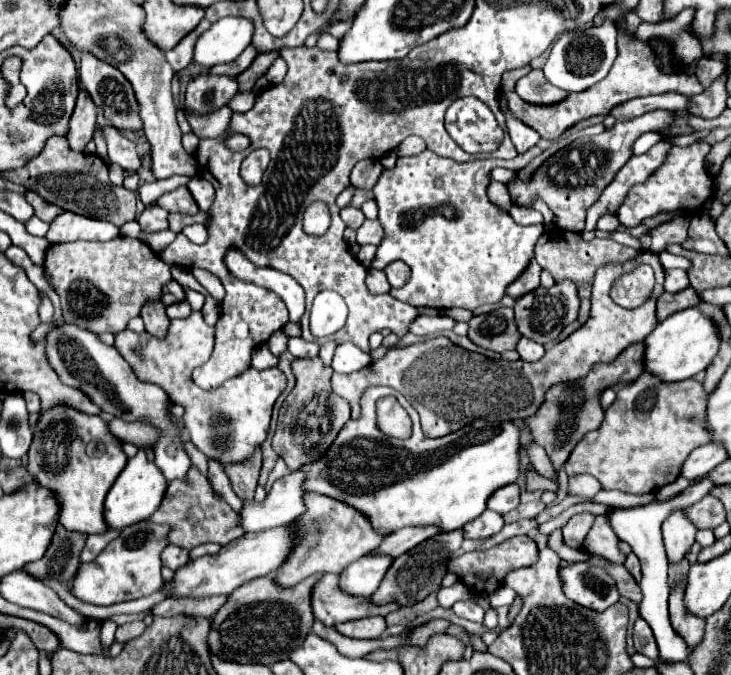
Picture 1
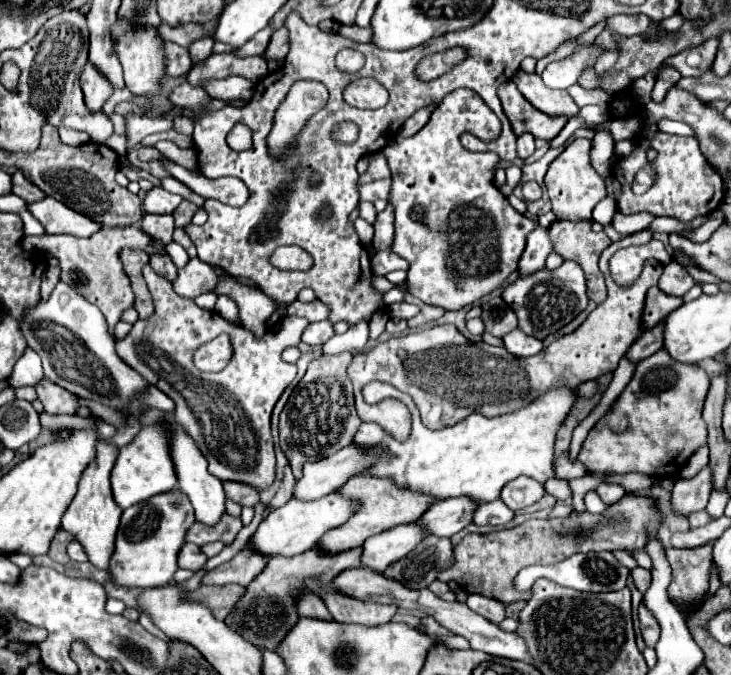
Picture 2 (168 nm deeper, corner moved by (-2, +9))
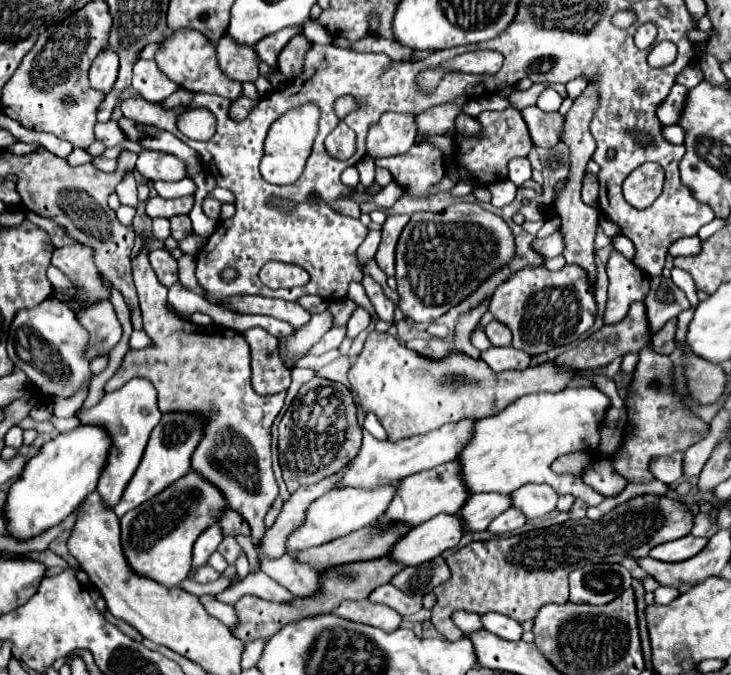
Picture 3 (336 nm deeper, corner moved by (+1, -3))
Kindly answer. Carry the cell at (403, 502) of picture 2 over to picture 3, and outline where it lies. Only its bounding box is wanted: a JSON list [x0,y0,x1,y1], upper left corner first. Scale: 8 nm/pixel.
[381,460,471,526]

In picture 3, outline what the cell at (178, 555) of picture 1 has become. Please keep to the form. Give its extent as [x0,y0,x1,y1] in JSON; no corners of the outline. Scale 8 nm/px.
[193,566,221,584]

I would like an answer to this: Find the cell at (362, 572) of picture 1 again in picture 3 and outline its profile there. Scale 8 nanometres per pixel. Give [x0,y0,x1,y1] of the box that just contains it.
[389,514,467,566]

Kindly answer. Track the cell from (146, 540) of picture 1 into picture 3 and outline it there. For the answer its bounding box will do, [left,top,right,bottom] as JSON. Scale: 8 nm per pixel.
[121,472,227,586]

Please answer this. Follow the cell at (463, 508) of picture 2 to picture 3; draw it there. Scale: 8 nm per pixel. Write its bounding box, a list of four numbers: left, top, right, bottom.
[459,492,513,532]

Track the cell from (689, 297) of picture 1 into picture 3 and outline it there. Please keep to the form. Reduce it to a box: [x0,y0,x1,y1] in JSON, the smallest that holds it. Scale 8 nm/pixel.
[553,302,649,370]

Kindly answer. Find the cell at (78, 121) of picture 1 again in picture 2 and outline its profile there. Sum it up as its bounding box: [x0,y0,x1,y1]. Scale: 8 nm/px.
[80,64,112,112]

